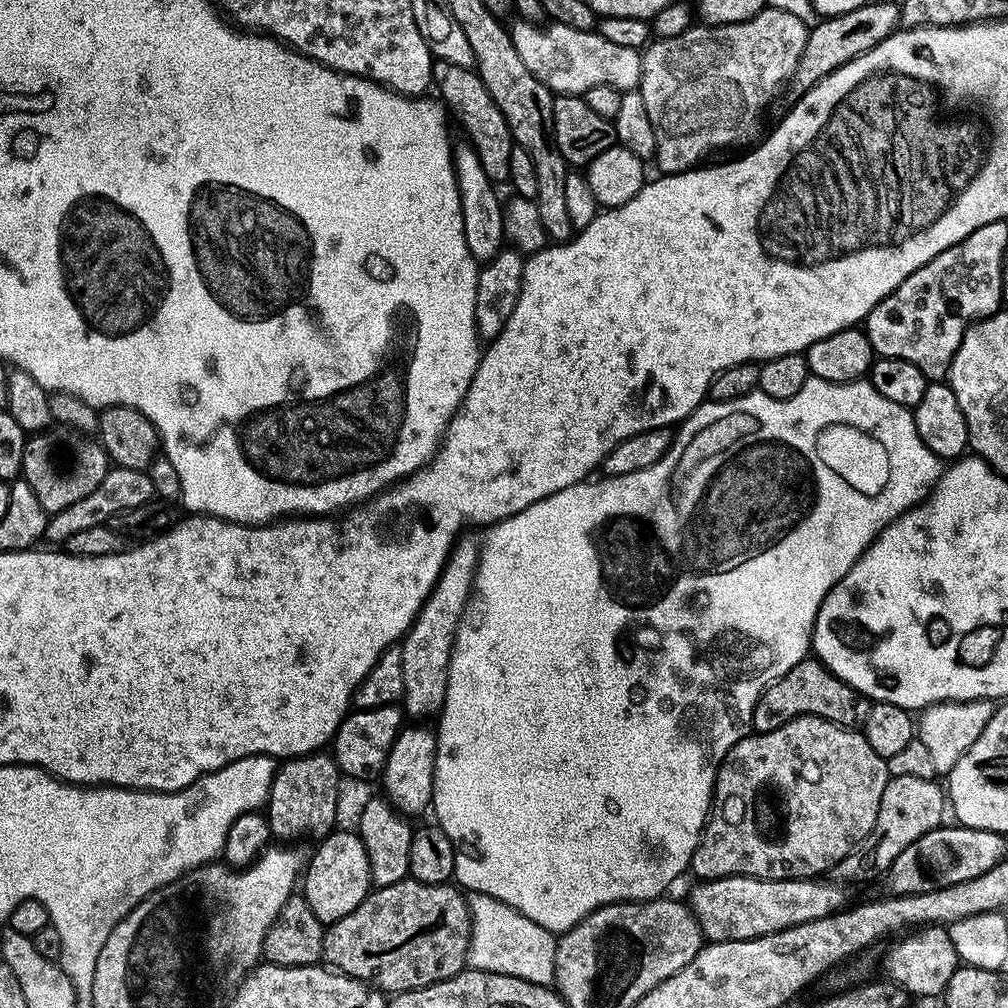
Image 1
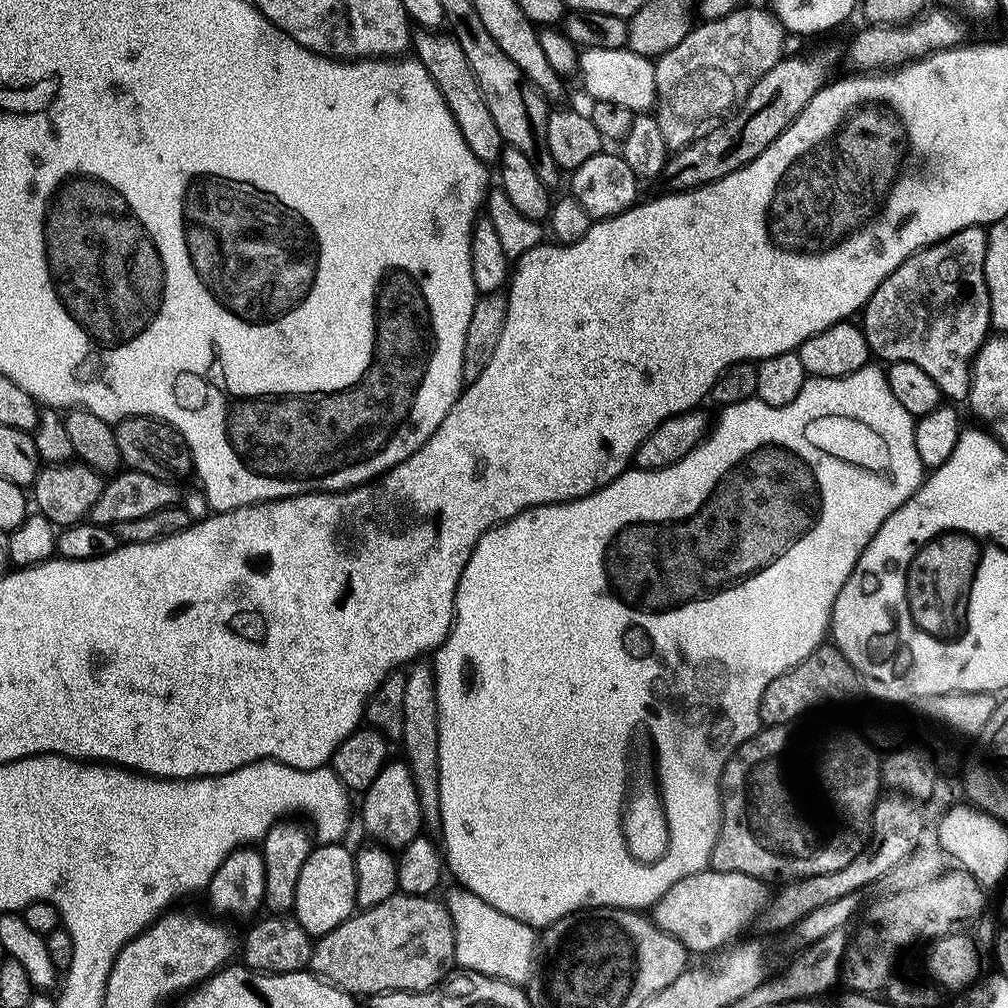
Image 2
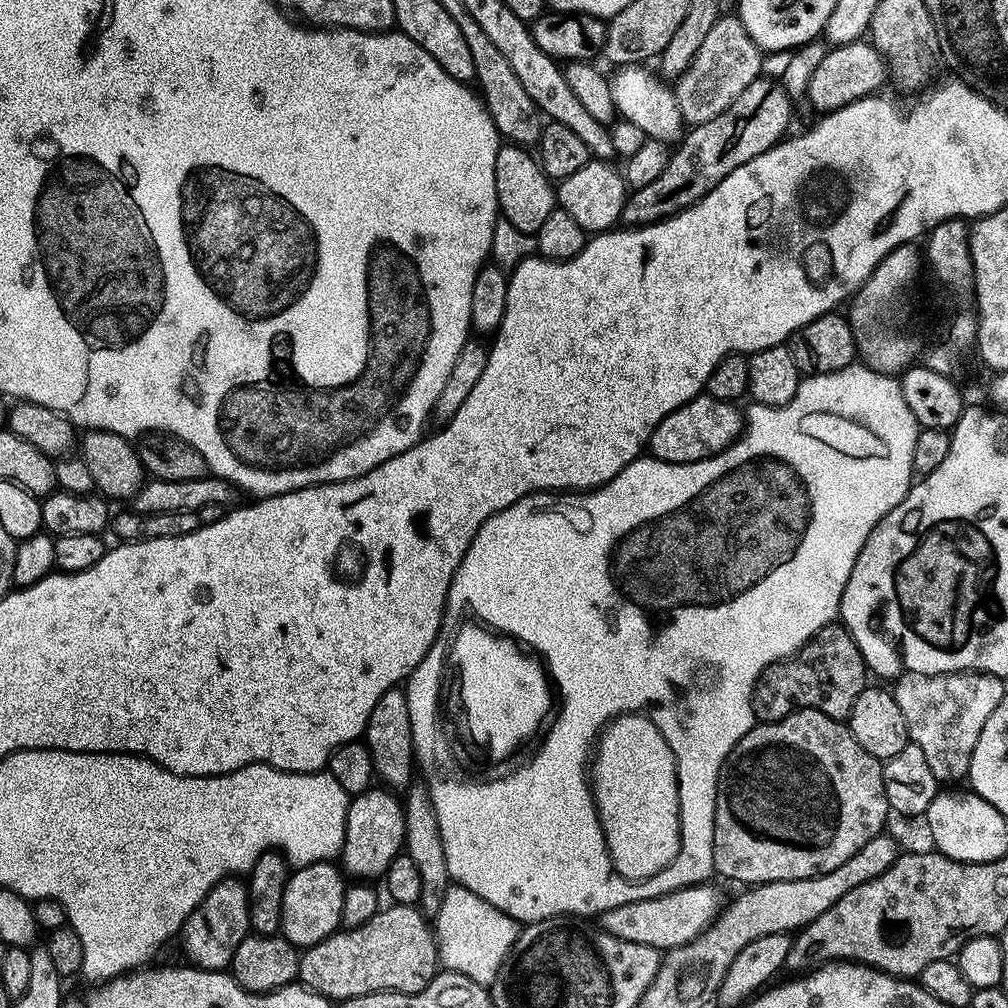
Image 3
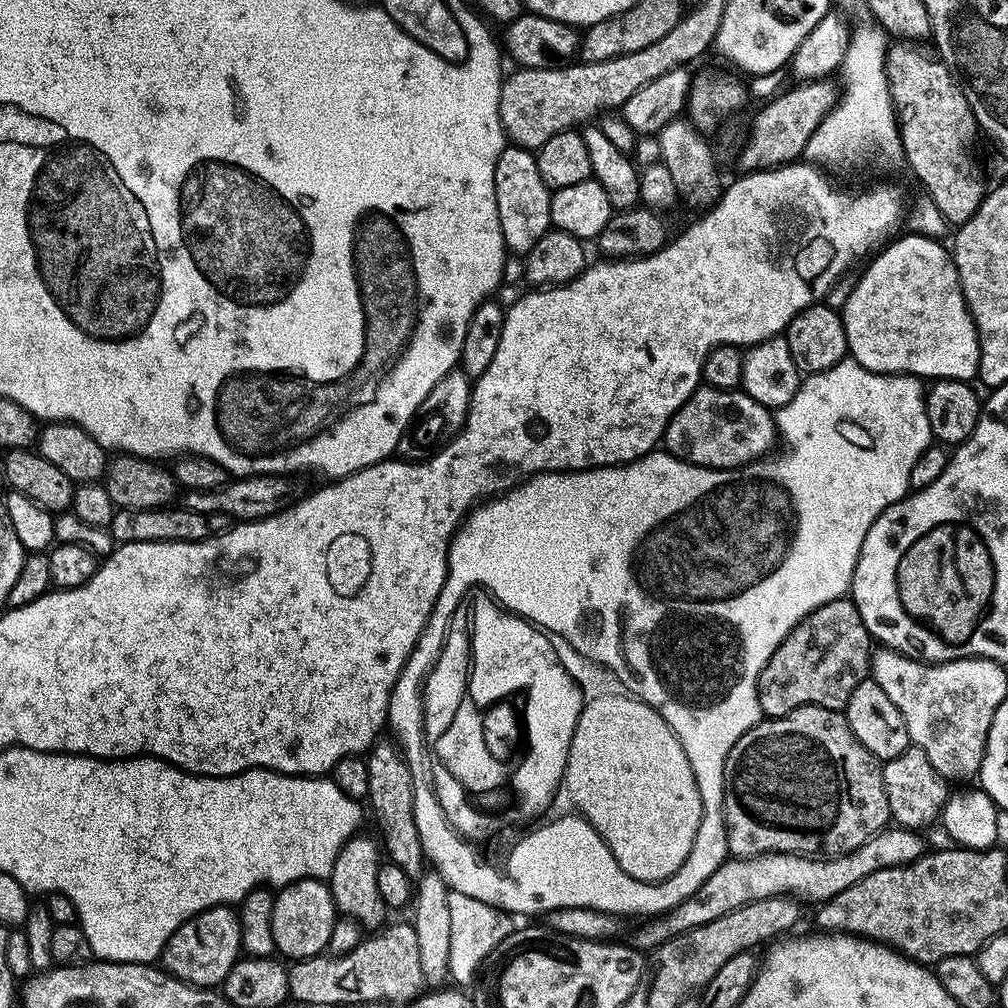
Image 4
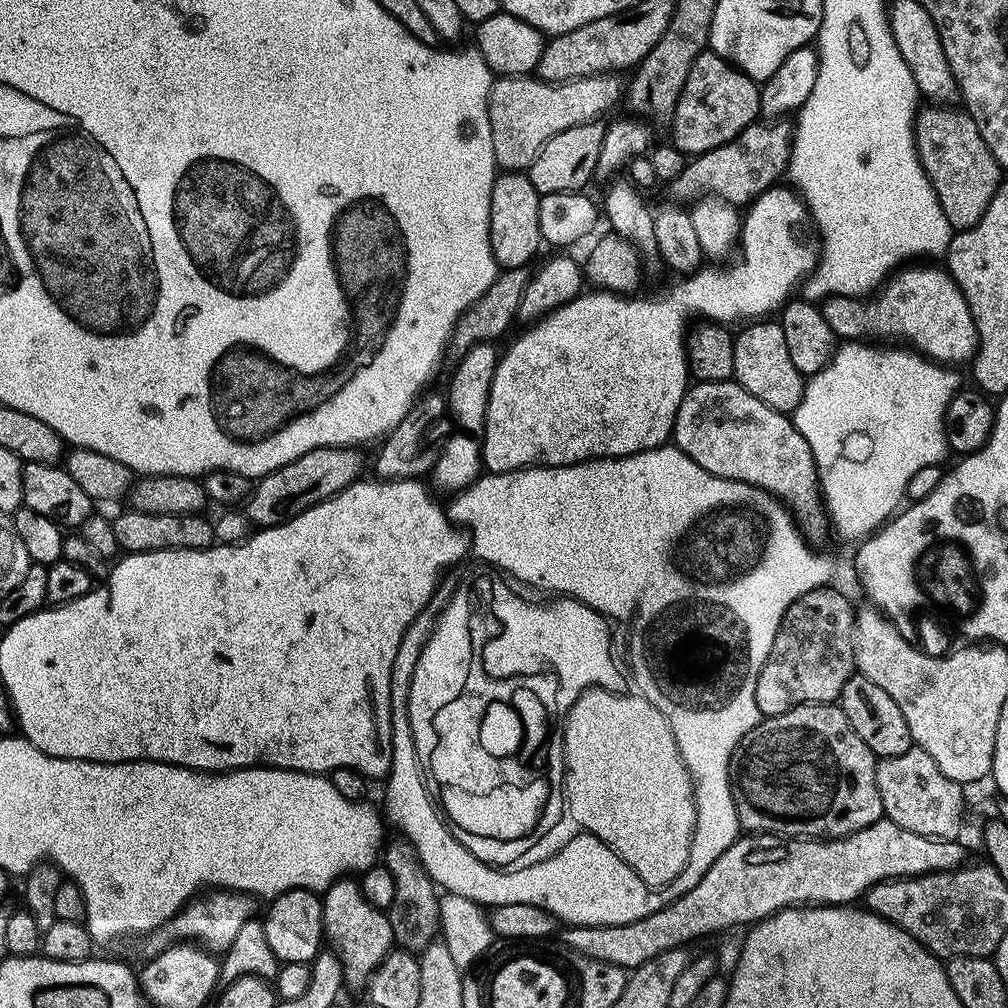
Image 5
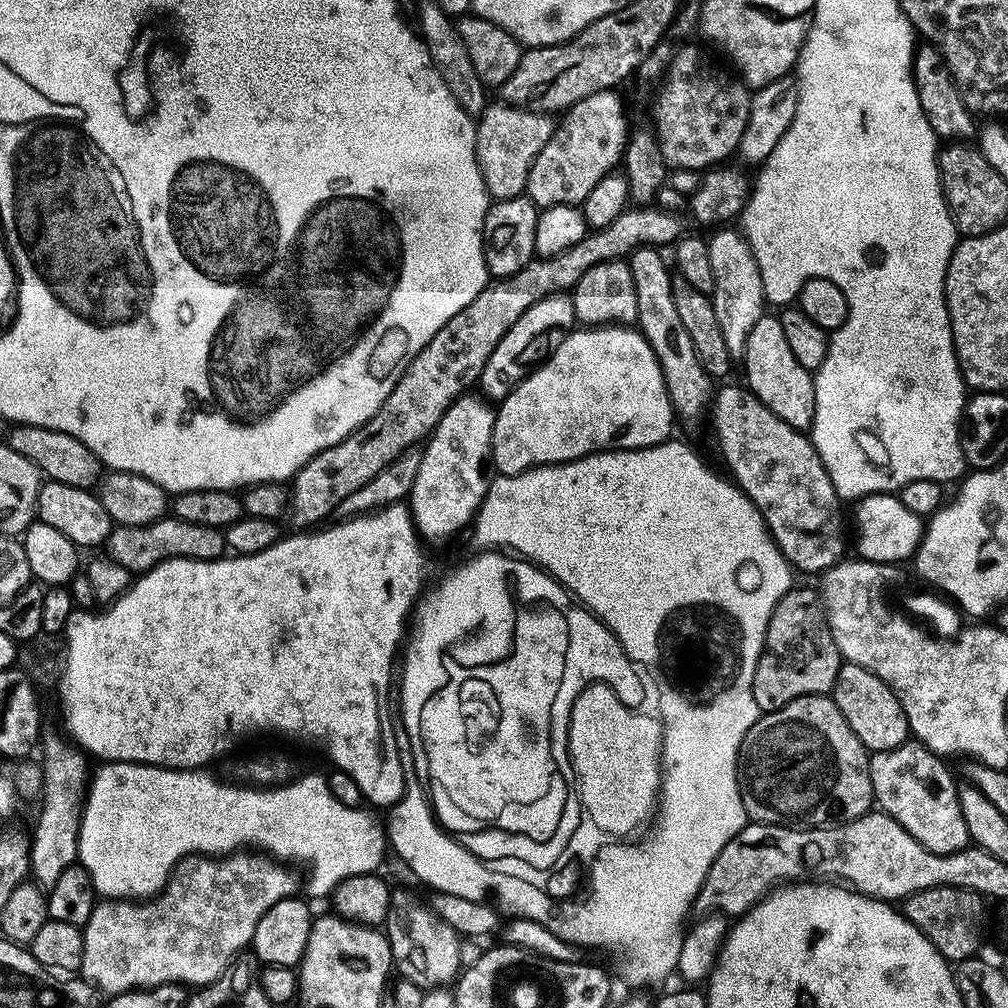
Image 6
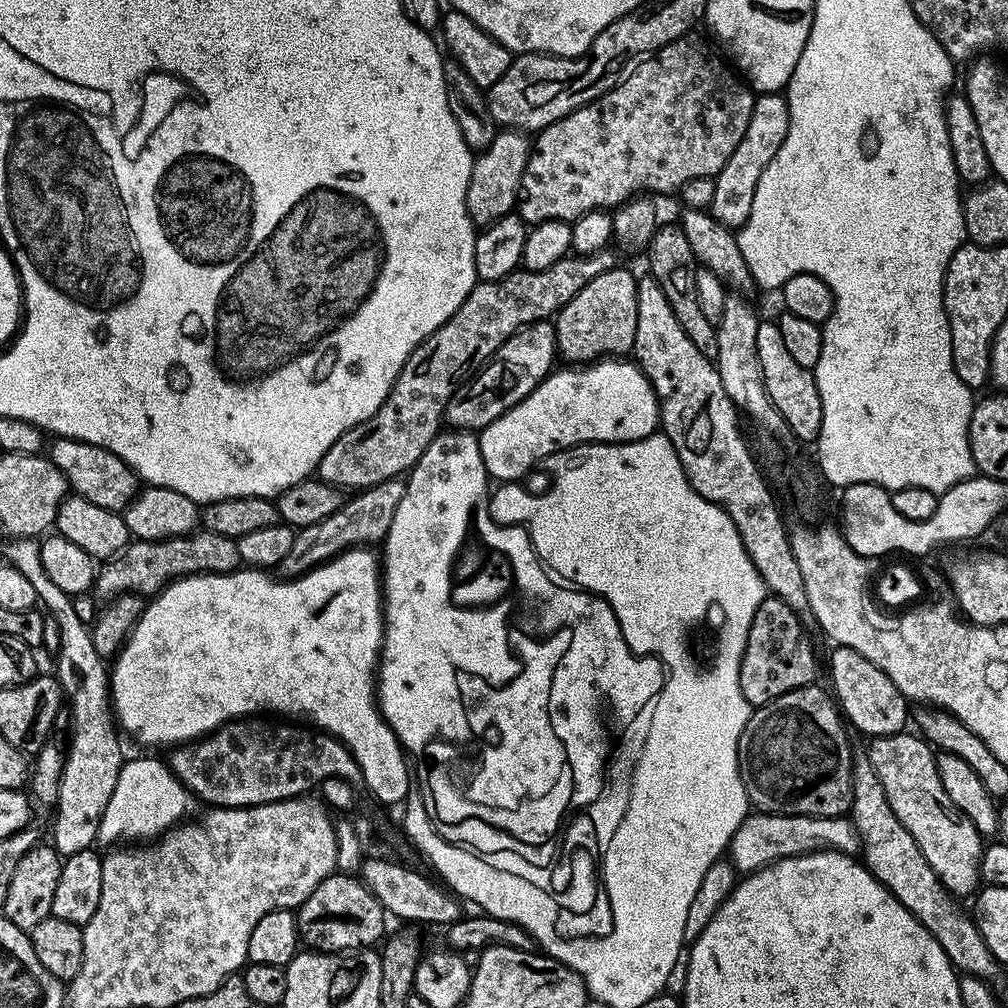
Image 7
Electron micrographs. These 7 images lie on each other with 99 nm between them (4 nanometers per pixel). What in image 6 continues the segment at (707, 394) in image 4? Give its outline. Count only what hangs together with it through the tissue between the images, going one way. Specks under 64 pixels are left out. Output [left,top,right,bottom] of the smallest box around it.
[710,384,846,573]

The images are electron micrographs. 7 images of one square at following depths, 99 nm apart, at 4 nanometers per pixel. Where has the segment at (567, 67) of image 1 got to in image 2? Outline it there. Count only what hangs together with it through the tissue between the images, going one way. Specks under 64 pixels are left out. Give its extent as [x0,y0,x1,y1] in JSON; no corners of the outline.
[578,46,656,114]

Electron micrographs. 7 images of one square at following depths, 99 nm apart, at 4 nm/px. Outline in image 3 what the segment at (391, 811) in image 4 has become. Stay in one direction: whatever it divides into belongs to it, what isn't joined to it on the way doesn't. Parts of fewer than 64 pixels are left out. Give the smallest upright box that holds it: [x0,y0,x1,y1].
[362,686,416,794]

